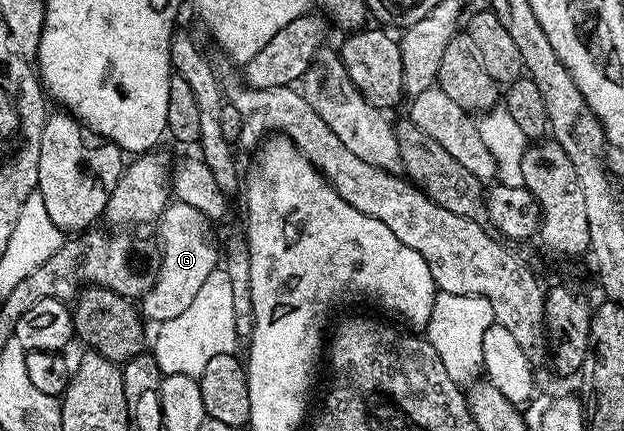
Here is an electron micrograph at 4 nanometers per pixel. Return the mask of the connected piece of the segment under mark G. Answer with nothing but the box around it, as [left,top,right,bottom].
[140,199,219,322]

